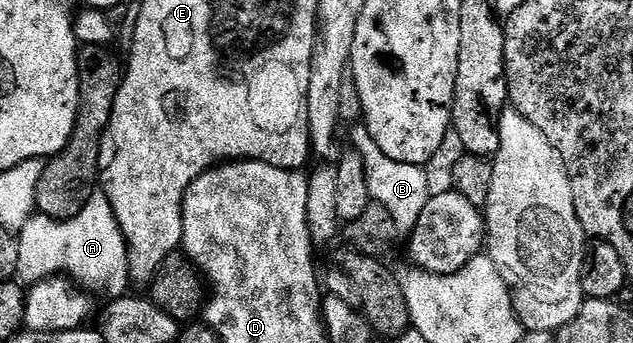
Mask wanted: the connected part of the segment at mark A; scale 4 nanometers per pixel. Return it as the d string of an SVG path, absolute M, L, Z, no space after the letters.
M106 197L90 199L73 219L57 220L37 213L26 221L17 239L17 275L22 282L32 285L64 275L87 289L104 285L104 291L111 297L119 297L128 290L129 251L117 219Z

